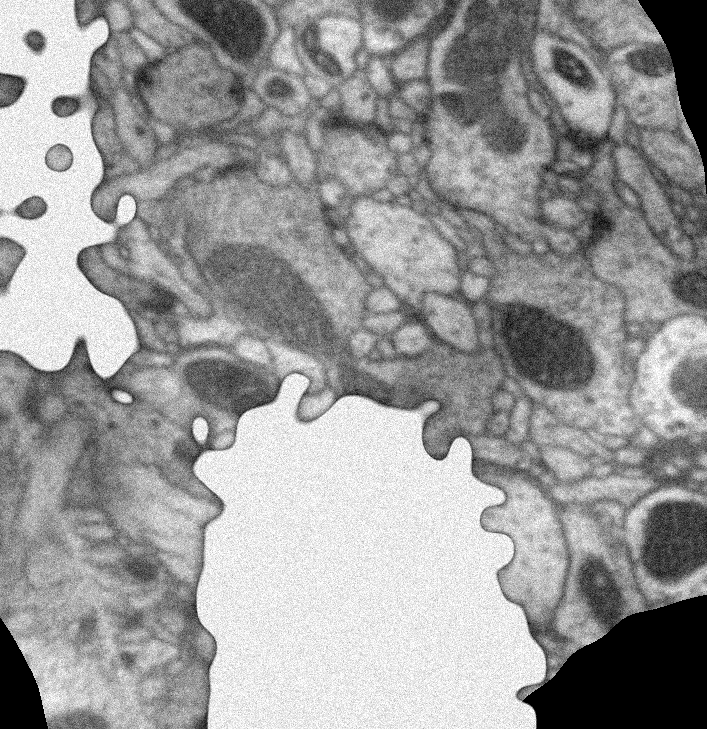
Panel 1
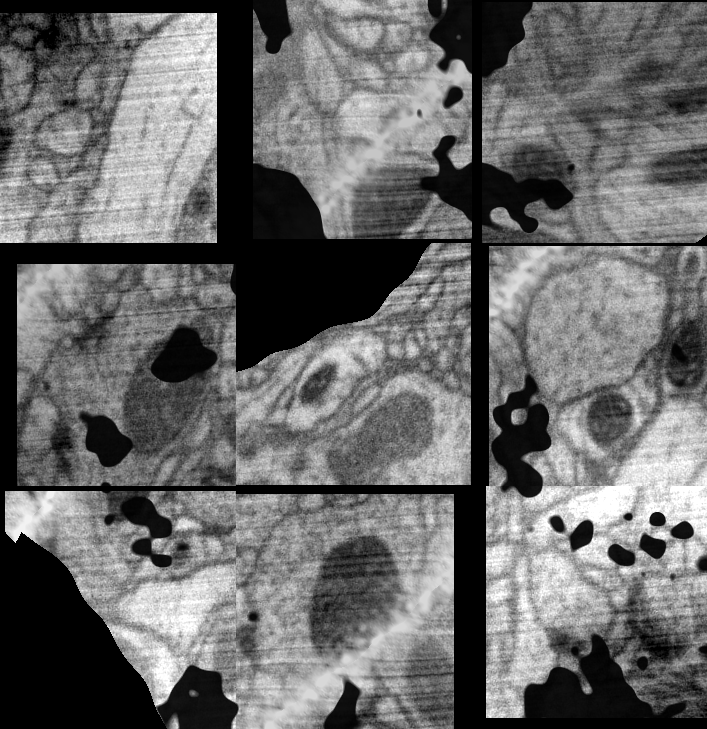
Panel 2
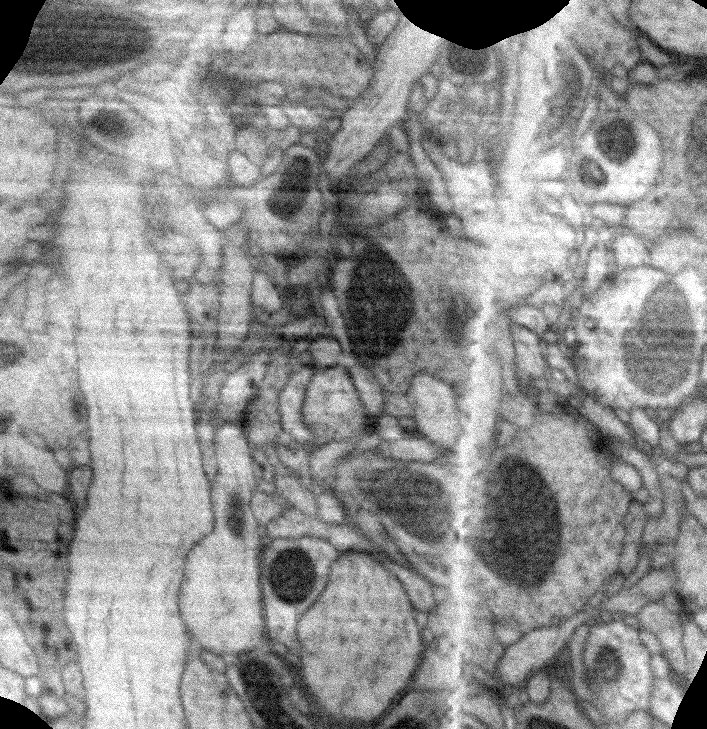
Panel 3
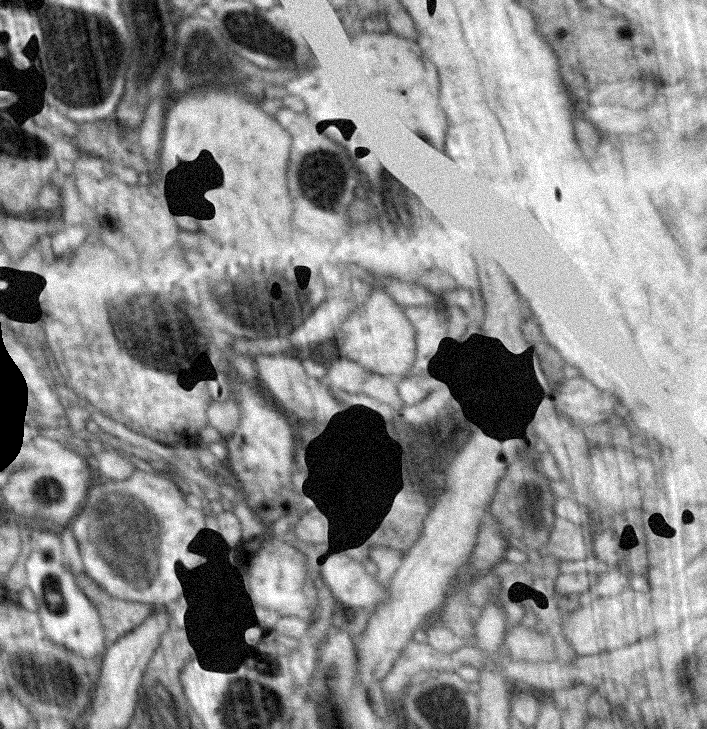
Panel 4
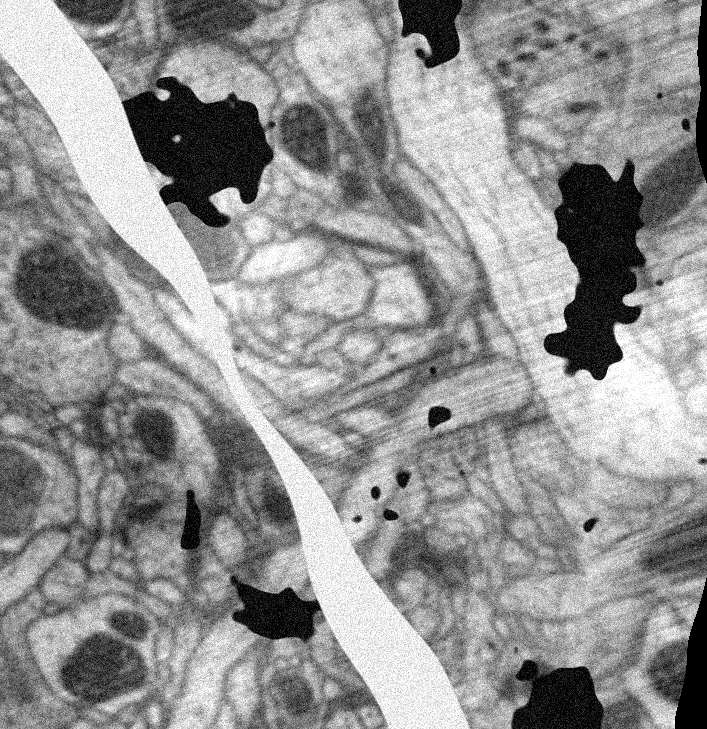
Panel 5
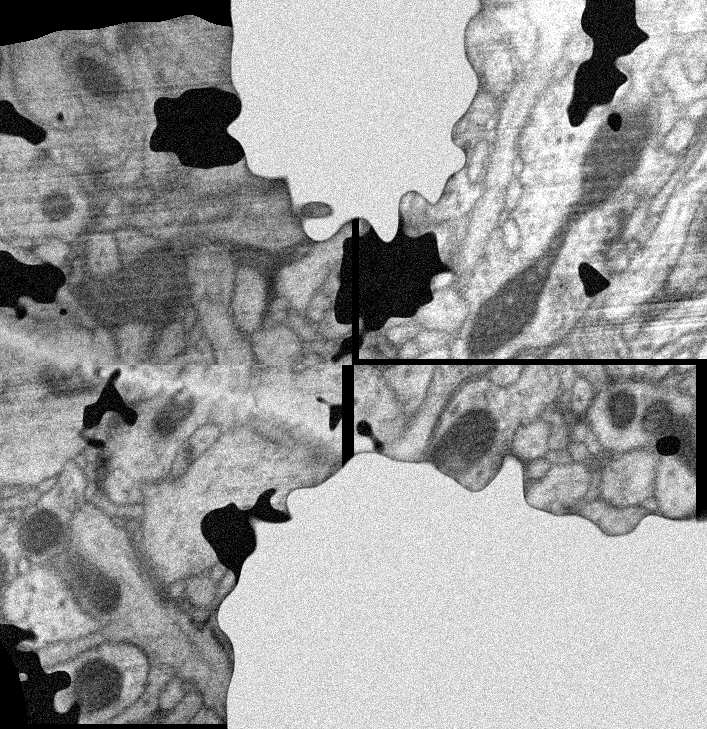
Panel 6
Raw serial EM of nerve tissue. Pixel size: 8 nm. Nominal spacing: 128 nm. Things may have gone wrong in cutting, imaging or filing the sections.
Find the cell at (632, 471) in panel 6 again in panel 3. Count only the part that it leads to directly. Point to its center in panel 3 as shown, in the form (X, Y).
(629, 251)

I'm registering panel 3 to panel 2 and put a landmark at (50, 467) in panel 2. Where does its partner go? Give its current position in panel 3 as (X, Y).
(440, 184)

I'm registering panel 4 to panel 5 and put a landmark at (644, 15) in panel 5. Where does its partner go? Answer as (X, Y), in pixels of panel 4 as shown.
(676, 0)

